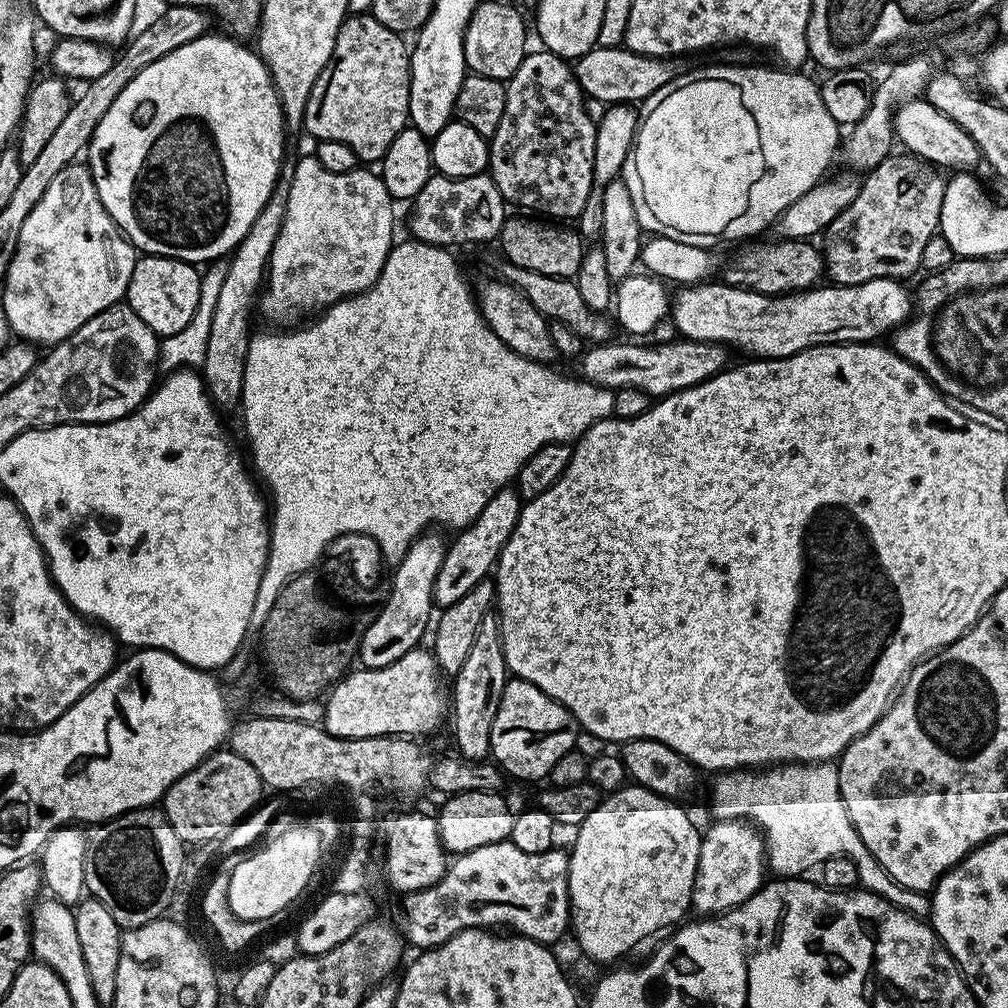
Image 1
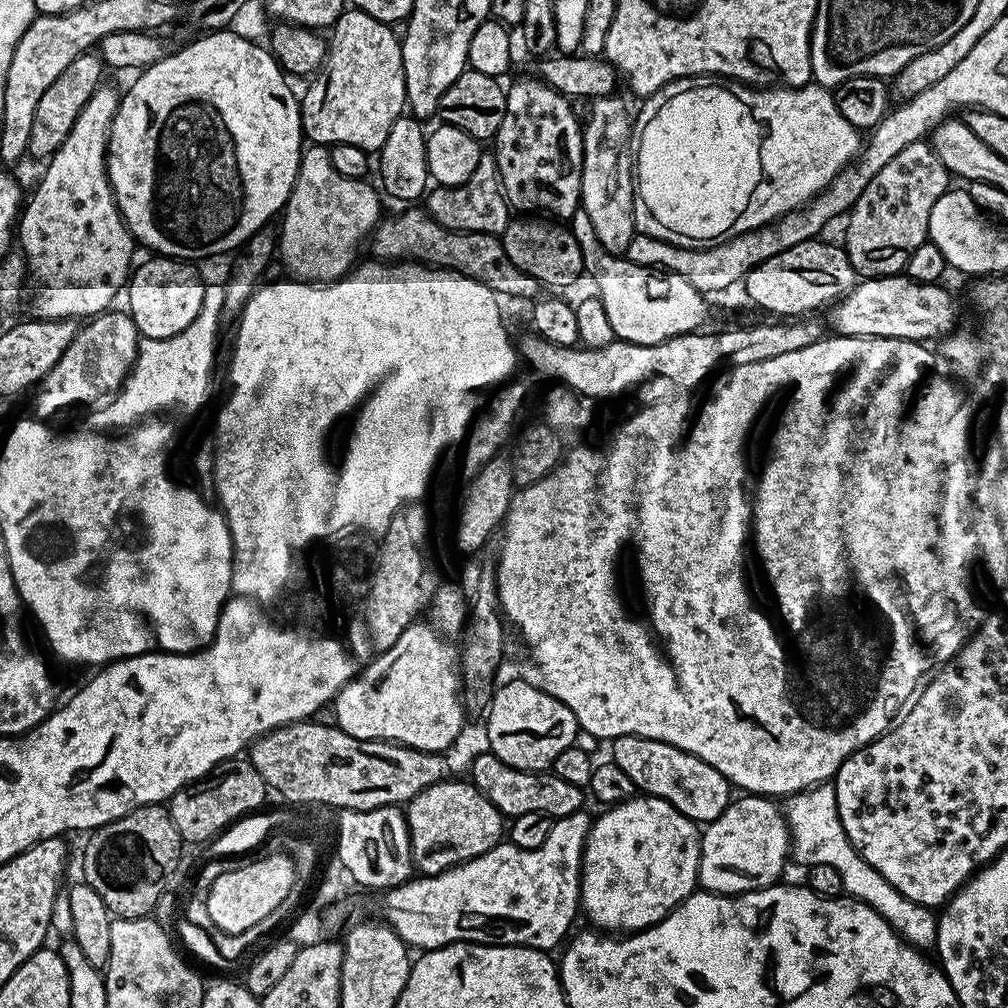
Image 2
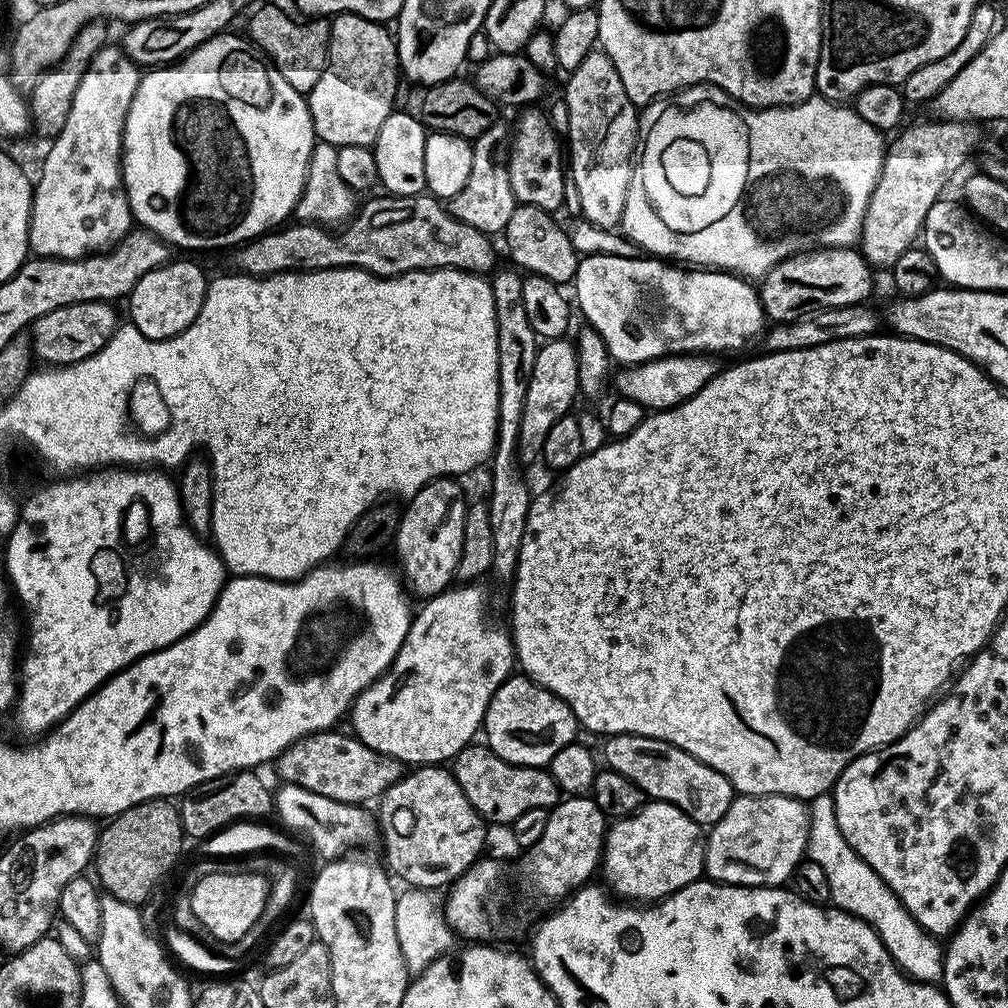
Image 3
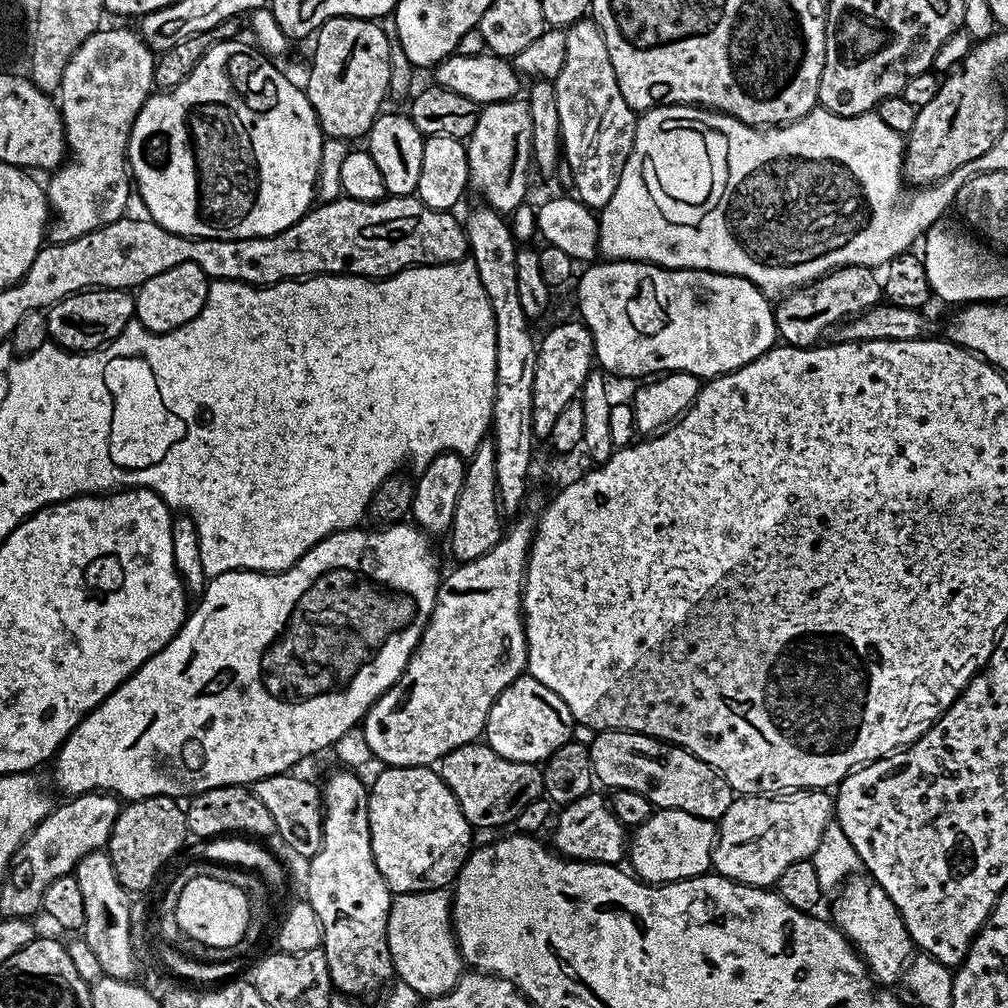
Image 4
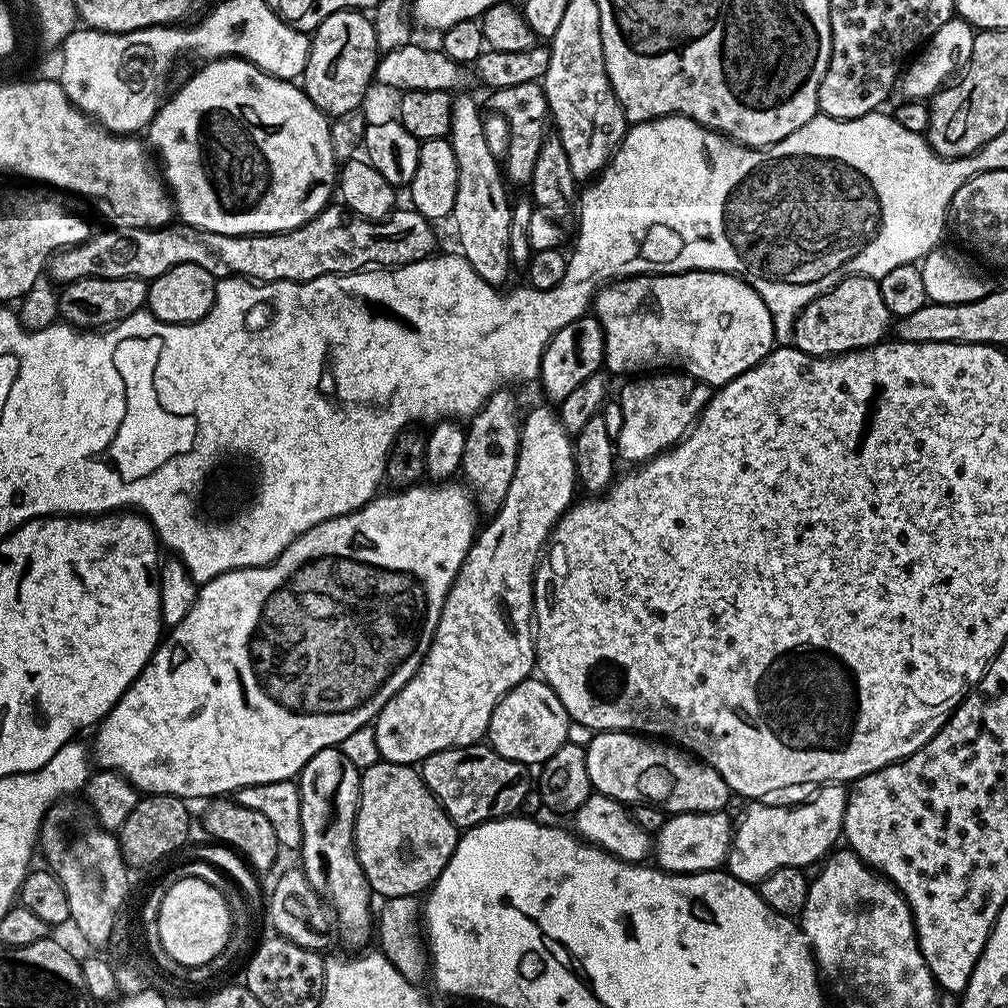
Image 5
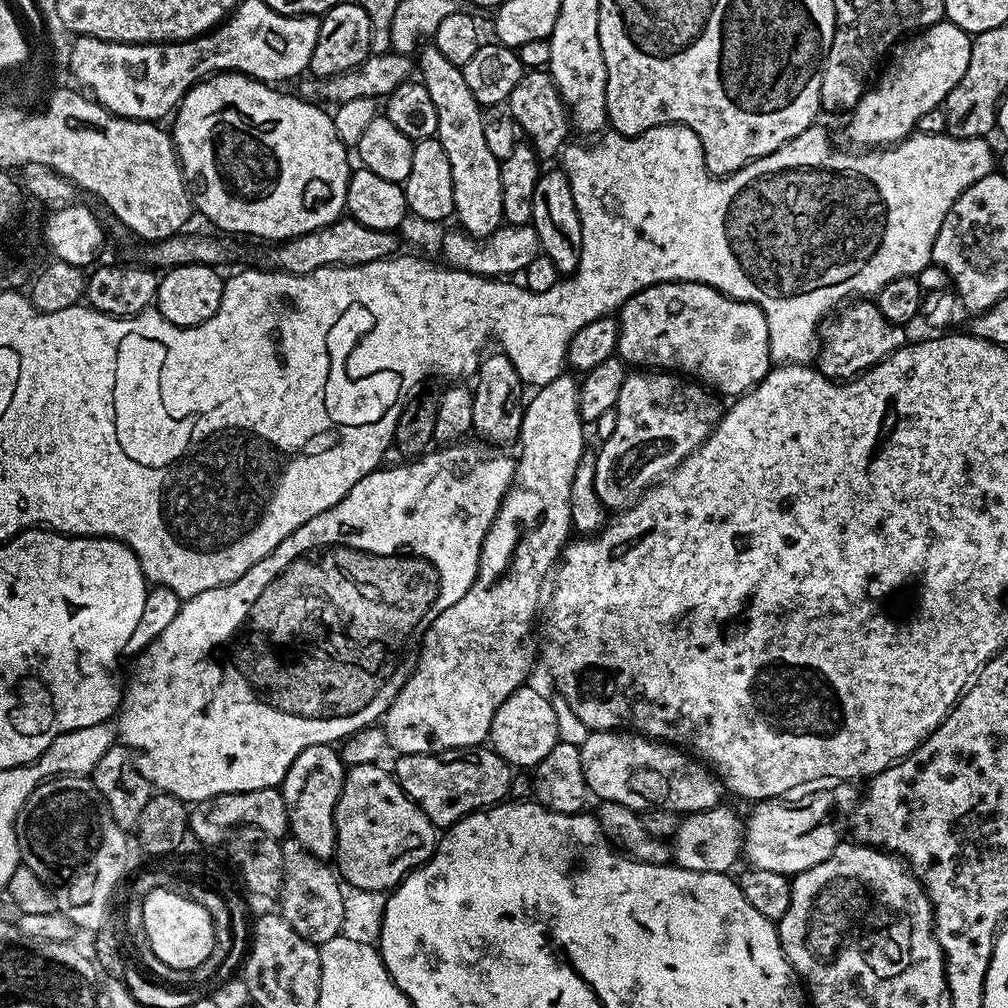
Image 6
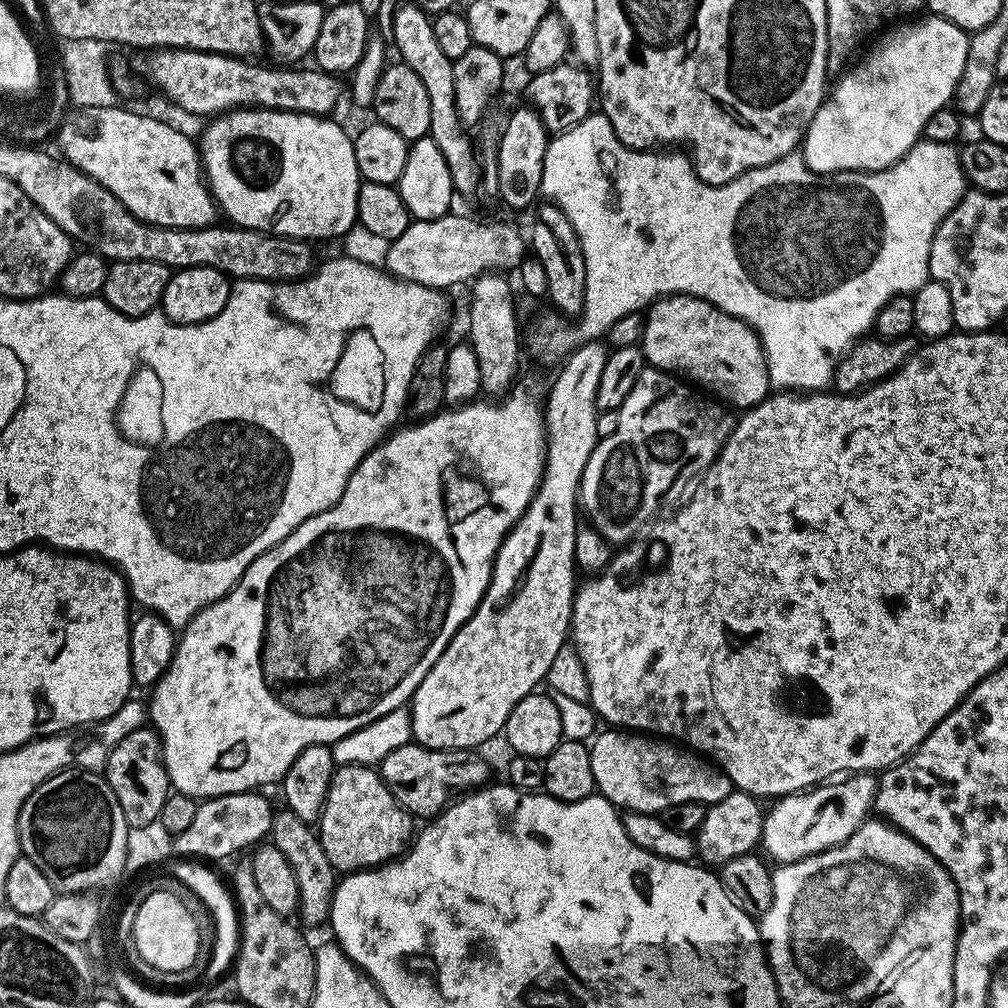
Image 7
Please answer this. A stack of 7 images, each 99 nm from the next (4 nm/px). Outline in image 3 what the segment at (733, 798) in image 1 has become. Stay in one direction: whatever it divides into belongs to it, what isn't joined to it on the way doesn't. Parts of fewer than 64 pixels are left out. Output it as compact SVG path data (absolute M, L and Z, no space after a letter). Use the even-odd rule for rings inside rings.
M831 795L817 796L810 804L807 859L822 866L830 881L831 903L851 916L865 920L880 935L882 946L904 975L923 984L939 985L944 978L945 945L932 936L906 910L906 906L890 890L890 886L846 842L838 826Z

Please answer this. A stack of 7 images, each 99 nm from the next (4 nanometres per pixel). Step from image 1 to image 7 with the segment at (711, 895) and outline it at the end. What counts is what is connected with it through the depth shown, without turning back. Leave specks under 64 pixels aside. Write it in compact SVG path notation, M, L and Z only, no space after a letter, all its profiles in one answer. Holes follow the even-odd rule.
M854 772L847 778L821 782L803 792L779 797L773 803L776 805L767 809L764 818L763 851L773 861L789 864L846 842L846 838L853 836L869 819L876 802L877 783L873 773Z

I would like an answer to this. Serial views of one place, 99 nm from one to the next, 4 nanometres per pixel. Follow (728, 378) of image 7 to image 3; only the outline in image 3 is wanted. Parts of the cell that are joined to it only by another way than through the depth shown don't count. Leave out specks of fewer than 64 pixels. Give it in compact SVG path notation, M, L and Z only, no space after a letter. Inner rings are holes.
M598 254L597 256L585 256L581 259L580 265L578 266L578 270L576 271L576 279L574 281L574 287L576 287L576 300L574 296L574 304L575 307L578 309L579 315L580 312L582 315L585 316L587 327L592 328L603 338L606 342L606 346L608 347L608 354L612 357L613 361L617 365L620 366L631 366L634 364L645 364L646 362L650 362L651 360L657 360L658 358L662 358L663 356L678 356L681 354L717 354L716 352L740 352L743 350L744 347L747 346L748 343L751 342L752 339L759 337L761 333L765 331L766 328L766 317L764 314L764 308L760 304L760 293L757 291L755 287L752 288L747 279L741 278L739 275L733 274L727 270L693 270L691 267L688 266L673 266L671 263L668 262L660 262L660 264L656 268L656 272L636 272L636 263L637 261L633 258L622 258L621 256L607 256L606 254Z

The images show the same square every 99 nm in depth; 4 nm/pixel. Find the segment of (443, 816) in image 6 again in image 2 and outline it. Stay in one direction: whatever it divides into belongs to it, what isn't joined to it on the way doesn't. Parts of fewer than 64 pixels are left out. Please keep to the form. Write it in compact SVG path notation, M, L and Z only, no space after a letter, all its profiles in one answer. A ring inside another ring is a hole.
M481 750L473 758L470 782L505 818L515 818L520 815L530 814L531 812L537 812L538 814L551 818L559 818L574 814L585 807L584 796L586 800L586 792L584 788L574 786L570 782L566 782L562 778L552 775L551 771L548 770L543 772L523 772L506 762L502 762L497 756L487 750Z

